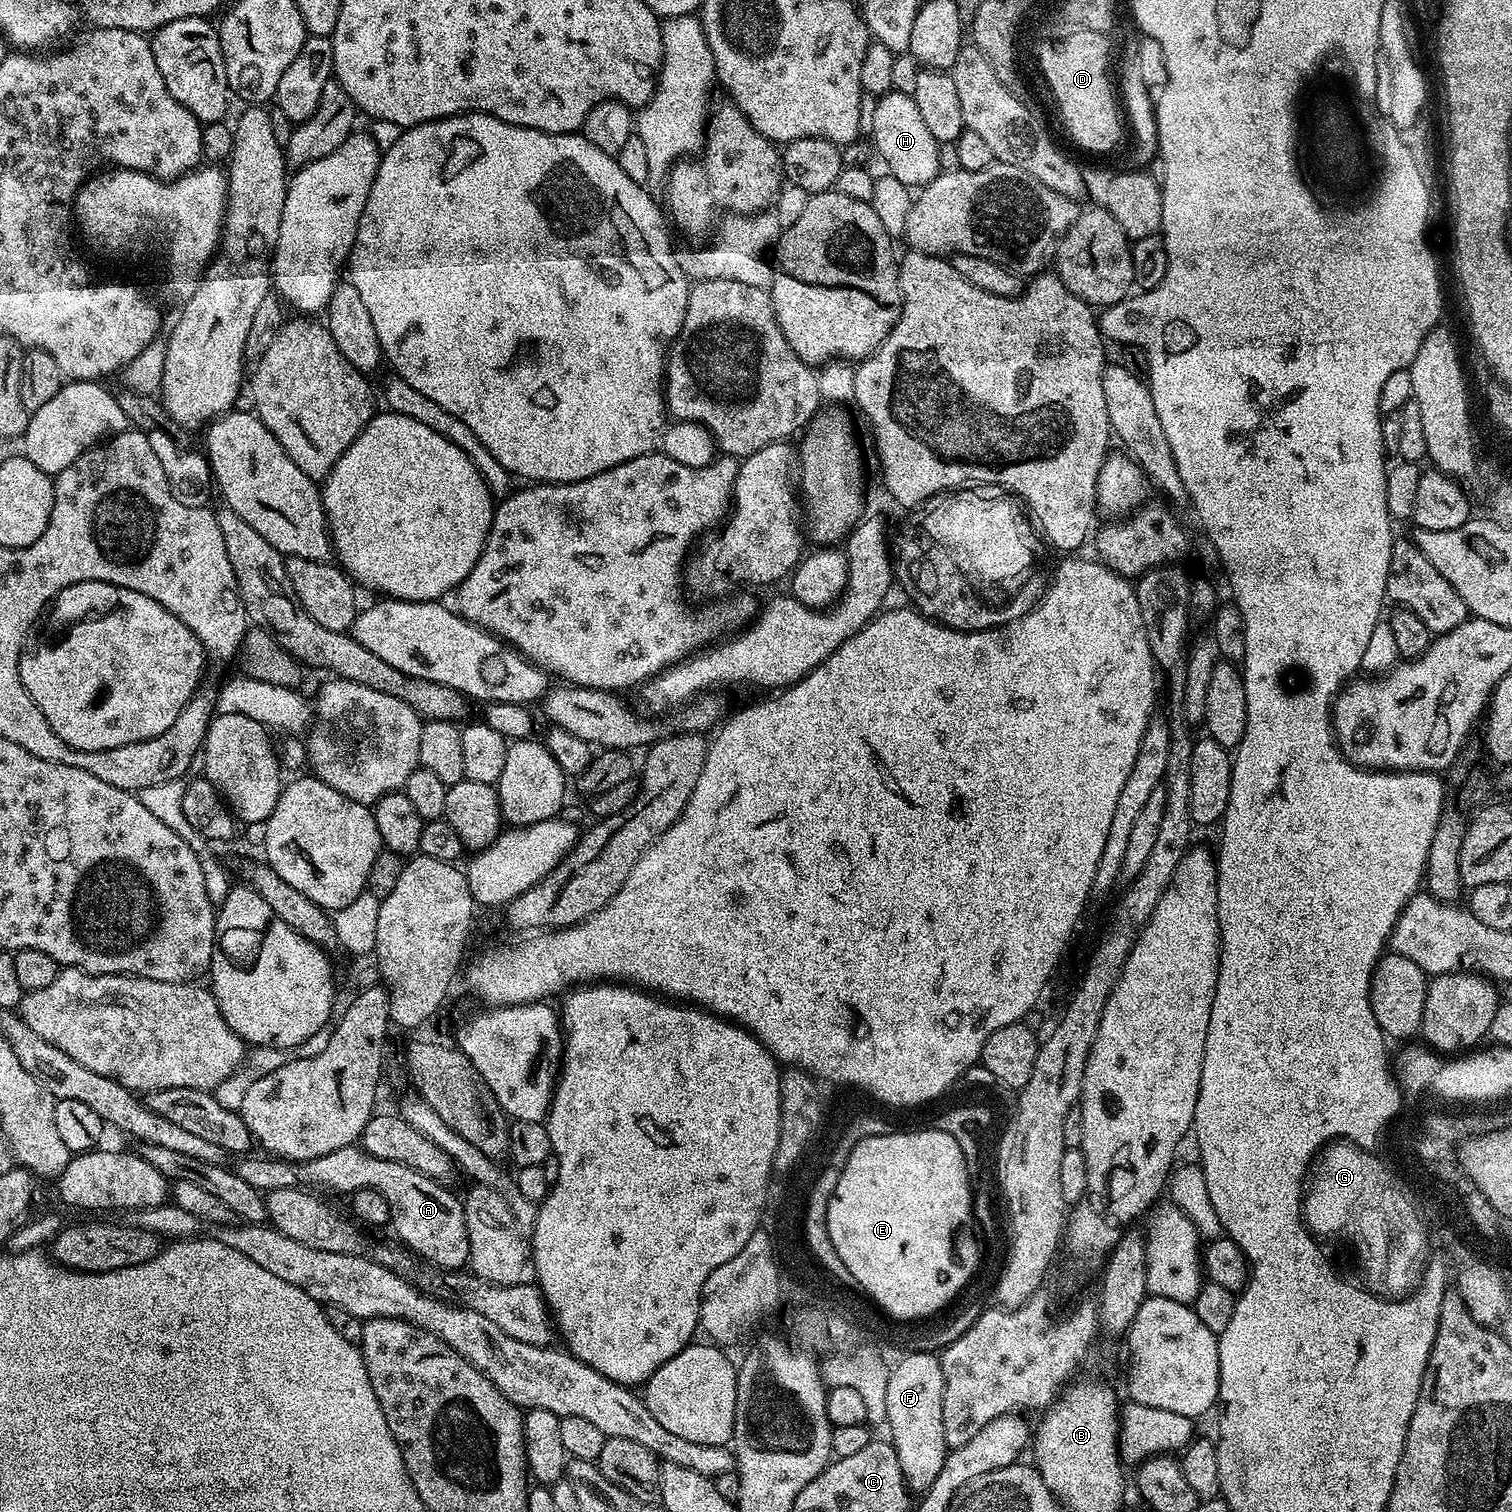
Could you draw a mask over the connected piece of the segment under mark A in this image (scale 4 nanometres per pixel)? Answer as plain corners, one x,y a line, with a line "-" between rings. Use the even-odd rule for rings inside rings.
349,1146
299,1162
269,1158
264,1154
252,1155
237,1159
240,1161
234,1164
234,1171
238,1178
250,1182
250,1186
260,1189
261,1193
297,1186
329,1188
332,1192
345,1194
373,1188
378,1190
378,1194
382,1194
382,1198
386,1198
390,1206
390,1228
396,1231
395,1239
400,1244
415,1253
420,1260
437,1268
460,1270
467,1265
470,1238
466,1234
464,1205
461,1197
455,1196
441,1181
426,1178
426,1174
418,1174
418,1170
410,1170
410,1166
374,1158
359,1146

